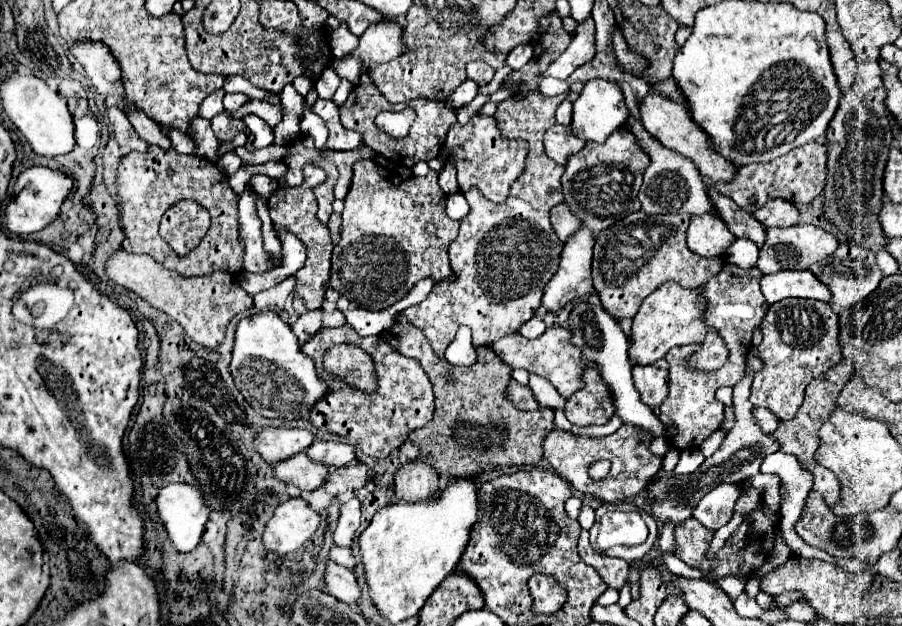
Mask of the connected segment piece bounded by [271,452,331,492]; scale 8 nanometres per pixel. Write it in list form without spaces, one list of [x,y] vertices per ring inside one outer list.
[[[305,452],[283,460],[281,464],[273,464],[273,474],[283,480],[283,482],[291,482],[295,486],[299,486],[305,492],[313,492],[317,488],[323,486],[327,474],[329,474],[329,466],[313,462]]]

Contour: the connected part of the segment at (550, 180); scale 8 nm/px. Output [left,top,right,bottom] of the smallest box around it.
[401,12,573,356]

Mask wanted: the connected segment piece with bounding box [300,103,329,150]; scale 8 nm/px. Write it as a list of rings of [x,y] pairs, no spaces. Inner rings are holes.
[[[304,103],[304,119],[300,122],[300,130],[302,134],[310,135],[314,140],[314,145],[321,150],[325,147],[329,131],[323,119],[312,113]]]

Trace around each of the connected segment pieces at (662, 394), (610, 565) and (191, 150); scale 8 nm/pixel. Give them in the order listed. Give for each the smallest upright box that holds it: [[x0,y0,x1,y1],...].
[[633,360,669,406],[577,530,629,590],[163,128,197,154]]

